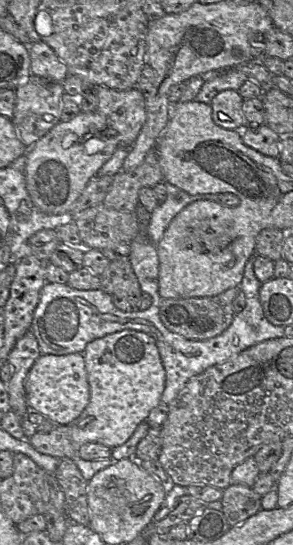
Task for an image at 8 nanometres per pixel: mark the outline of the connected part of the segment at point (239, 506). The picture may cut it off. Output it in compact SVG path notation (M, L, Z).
M230 484L223 490L221 503L228 524L234 527L261 509L261 496L251 487Z

